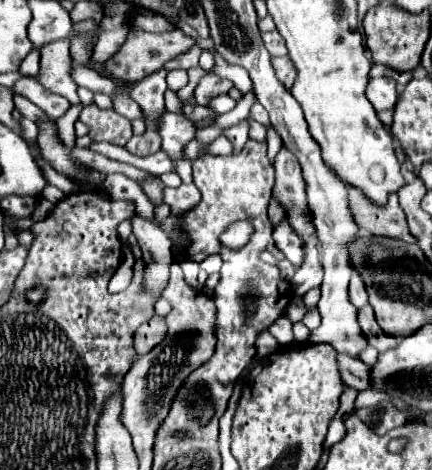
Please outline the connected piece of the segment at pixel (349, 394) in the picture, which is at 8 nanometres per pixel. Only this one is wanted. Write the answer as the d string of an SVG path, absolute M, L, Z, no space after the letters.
M346 387L340 397L340 407L334 418L342 418L344 414L351 414L354 409L354 403L358 392L350 387Z

